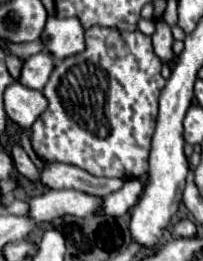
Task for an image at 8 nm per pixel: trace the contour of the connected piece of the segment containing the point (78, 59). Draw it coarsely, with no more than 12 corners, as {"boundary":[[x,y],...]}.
{"boundary":[[86,31],[32,147],[140,177],[166,85],[150,37]]}

